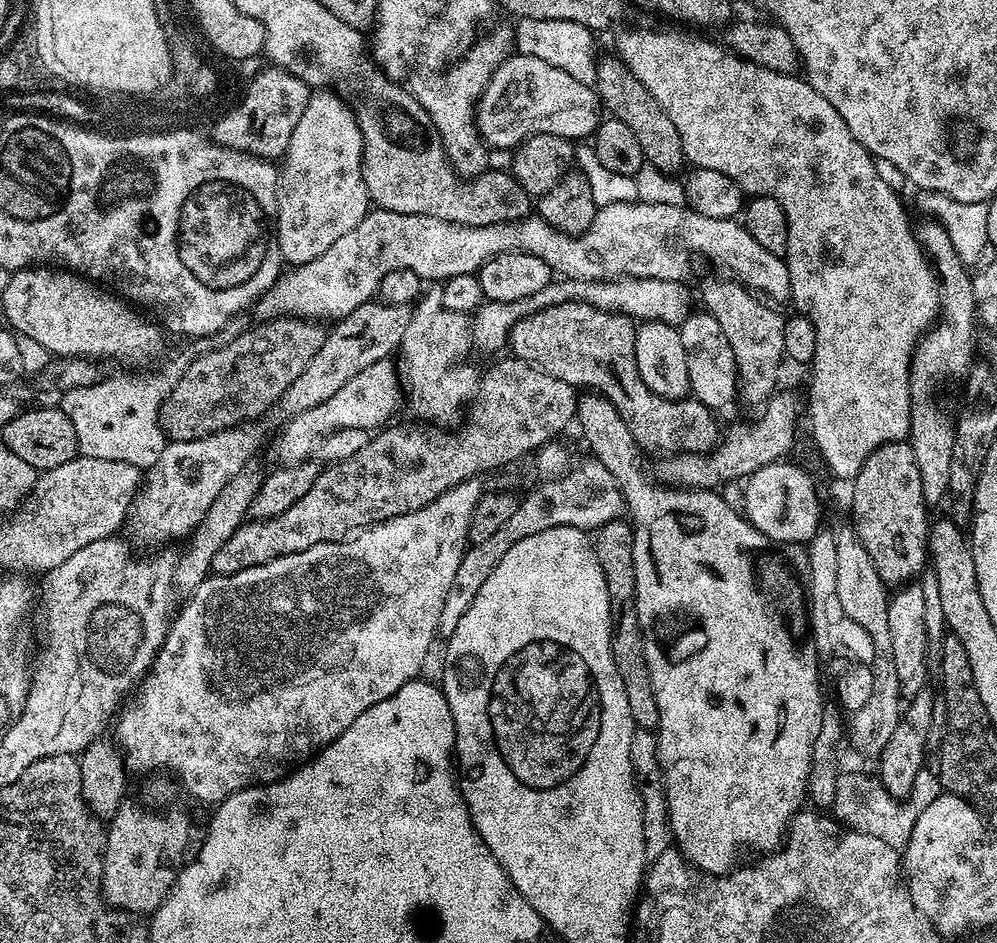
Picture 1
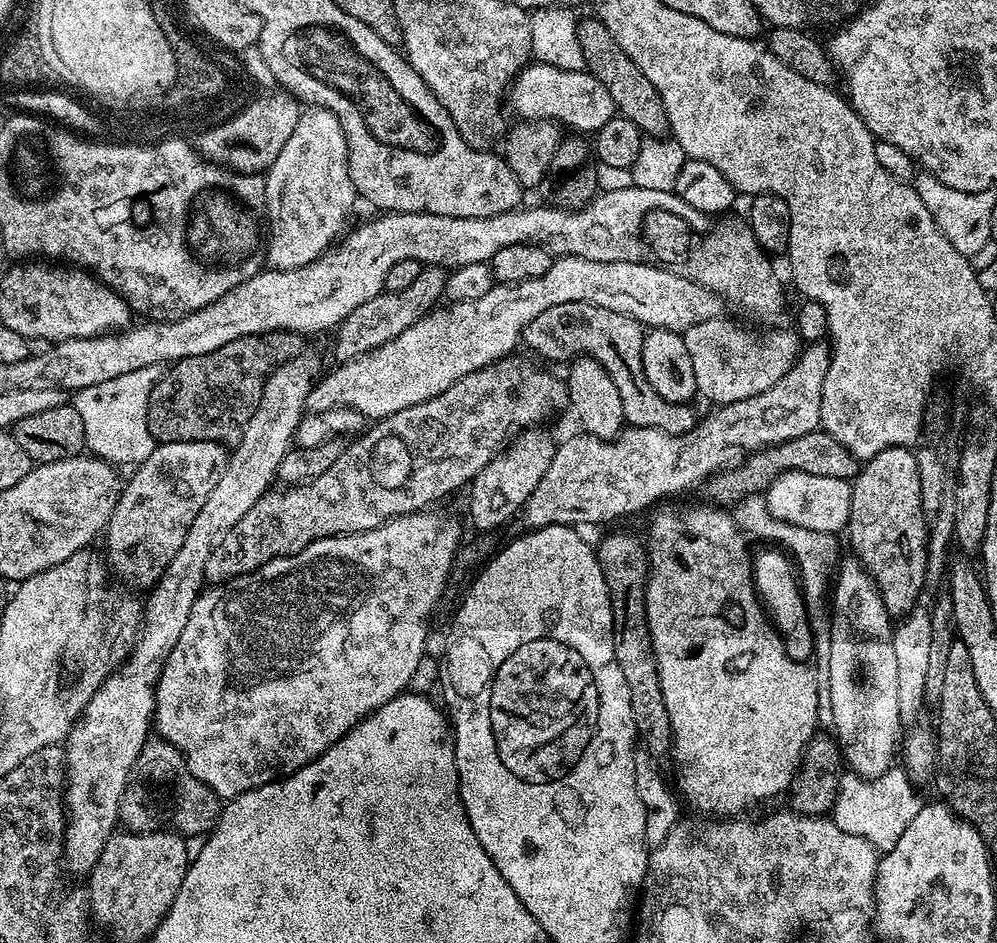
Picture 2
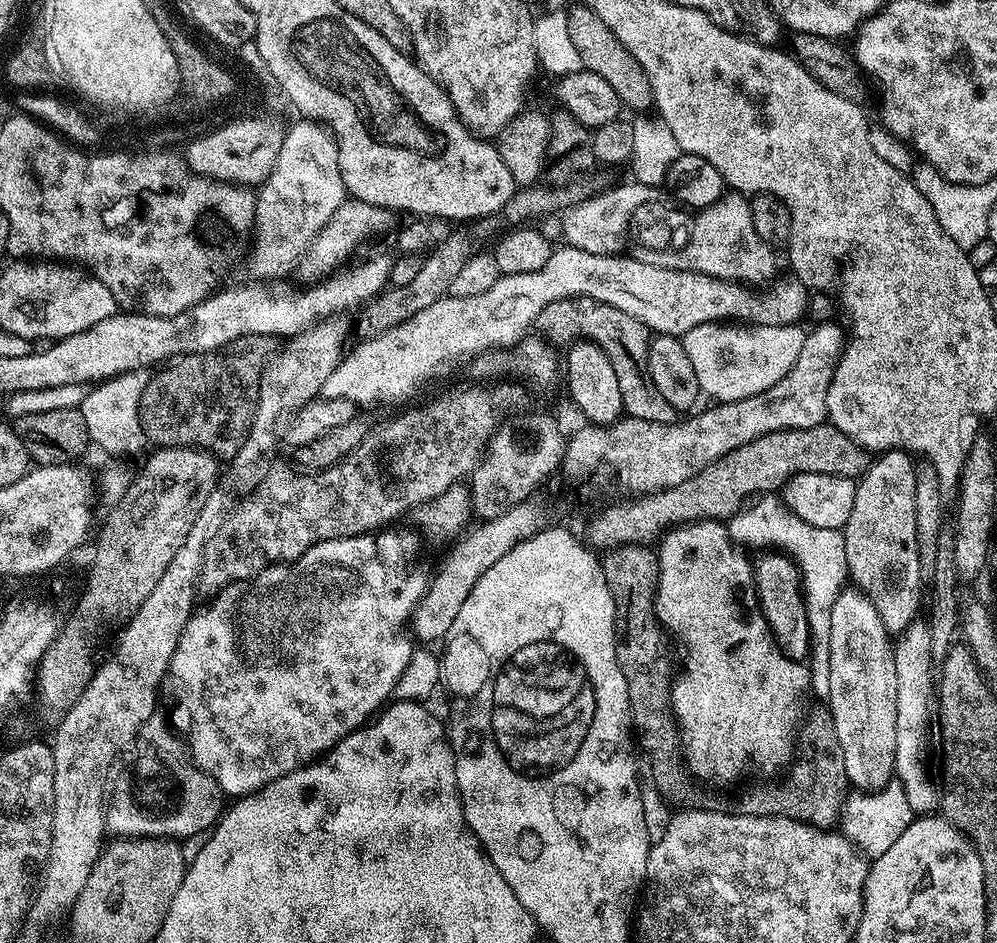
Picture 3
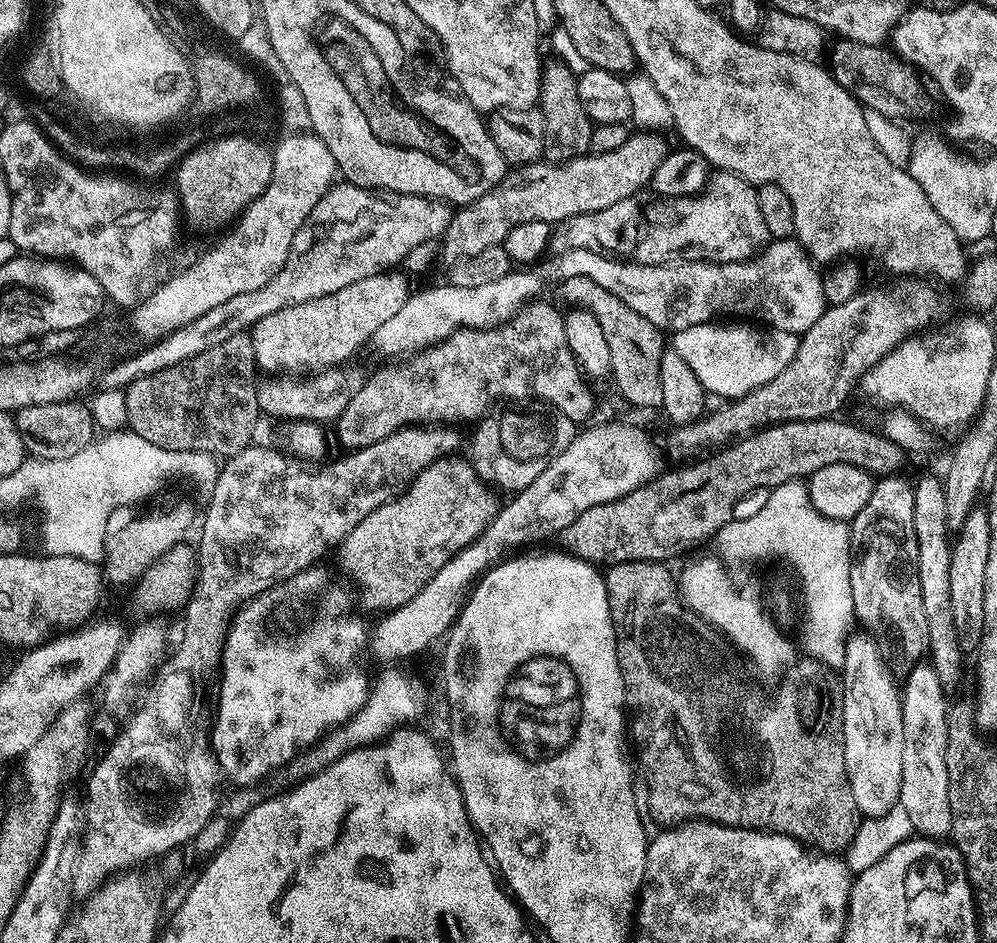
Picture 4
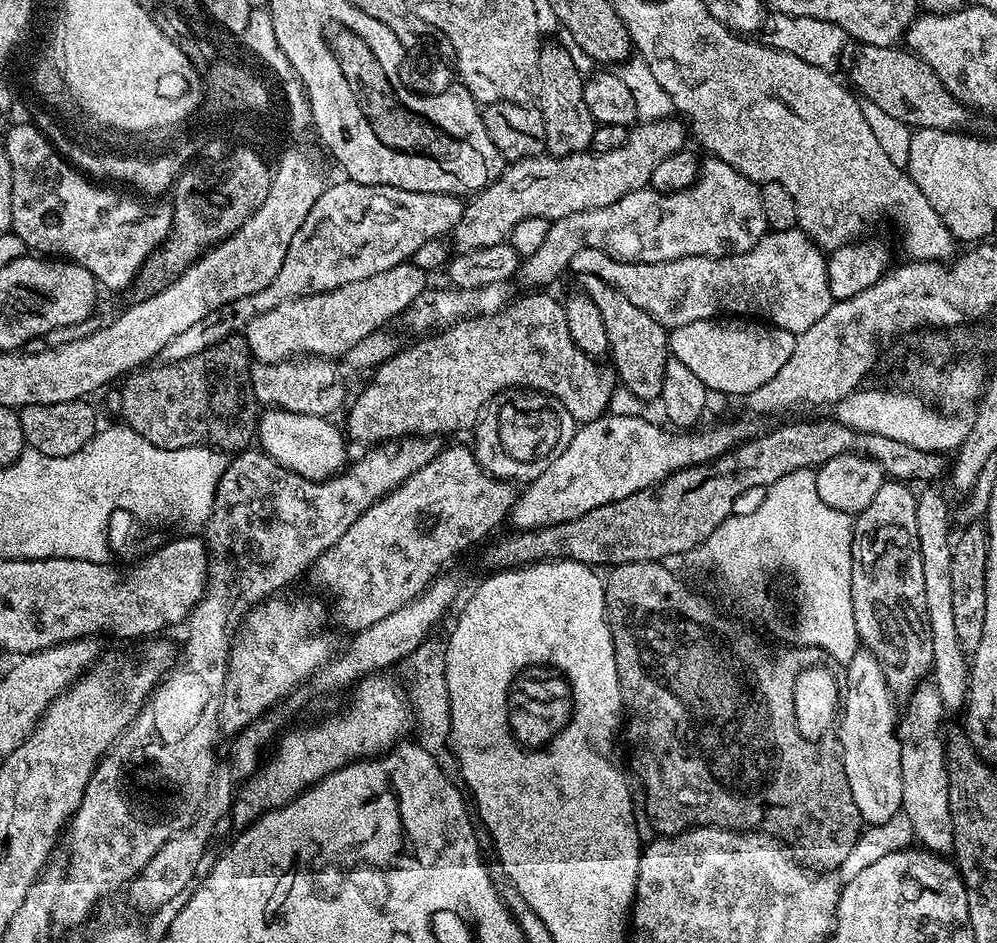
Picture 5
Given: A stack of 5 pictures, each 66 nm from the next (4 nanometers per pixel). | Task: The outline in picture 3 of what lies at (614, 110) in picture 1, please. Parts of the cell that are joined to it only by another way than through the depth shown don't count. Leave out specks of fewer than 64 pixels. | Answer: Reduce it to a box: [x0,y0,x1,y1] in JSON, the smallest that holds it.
[567,7,654,109]

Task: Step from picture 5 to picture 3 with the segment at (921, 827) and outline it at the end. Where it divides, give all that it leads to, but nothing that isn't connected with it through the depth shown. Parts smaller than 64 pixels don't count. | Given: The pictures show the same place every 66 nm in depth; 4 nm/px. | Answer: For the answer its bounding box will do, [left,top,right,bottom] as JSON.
[892,622,941,814]

